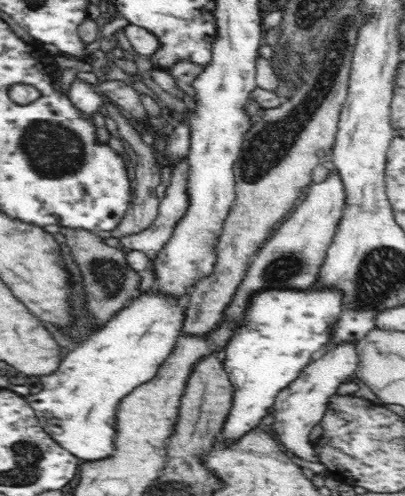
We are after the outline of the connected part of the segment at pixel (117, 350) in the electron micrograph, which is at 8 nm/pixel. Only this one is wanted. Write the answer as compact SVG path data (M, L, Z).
M154 289L147 290L143 294L139 293L125 308L114 314L111 320L97 328L87 340L74 350L65 352L58 366L59 370L37 378L36 382L43 384L43 390L39 394L25 394L25 396L31 408L35 408L35 414L47 435L81 460L93 462L111 456L115 451L115 420L117 420L118 404L134 388L151 380L175 348L176 340L182 334L185 303L186 299L172 294L161 294Z

